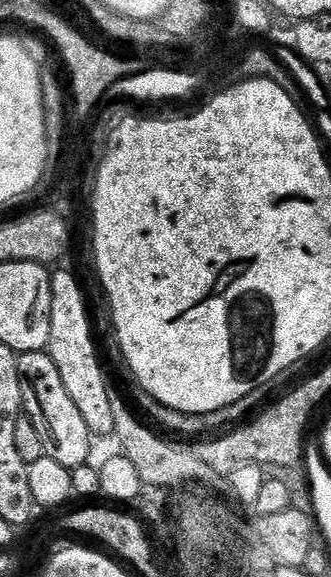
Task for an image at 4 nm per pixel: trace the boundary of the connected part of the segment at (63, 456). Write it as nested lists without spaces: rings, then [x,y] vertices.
[[[37,350],[18,354],[18,375],[24,417],[32,420],[32,428],[36,428],[40,436],[45,457],[56,460],[56,464],[64,464],[70,471],[87,465],[91,461],[90,429],[84,424],[84,416],[80,416],[76,404],[72,404],[72,396],[68,396],[68,388],[64,388],[64,380],[60,380],[60,368],[56,368],[49,352]]]

